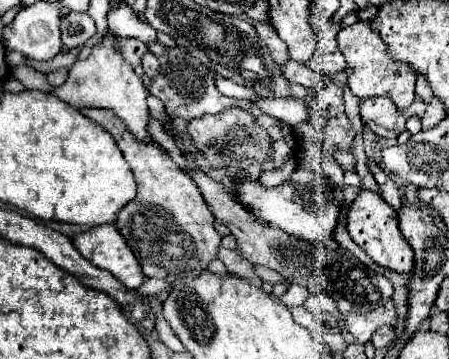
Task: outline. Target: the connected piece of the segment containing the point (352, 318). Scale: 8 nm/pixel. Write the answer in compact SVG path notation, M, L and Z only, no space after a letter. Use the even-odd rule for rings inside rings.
M387 301L379 307L379 311L369 313L347 313L341 319L341 325L355 337L357 343L367 343L373 335L373 331L381 325L395 325L395 309L393 301Z

